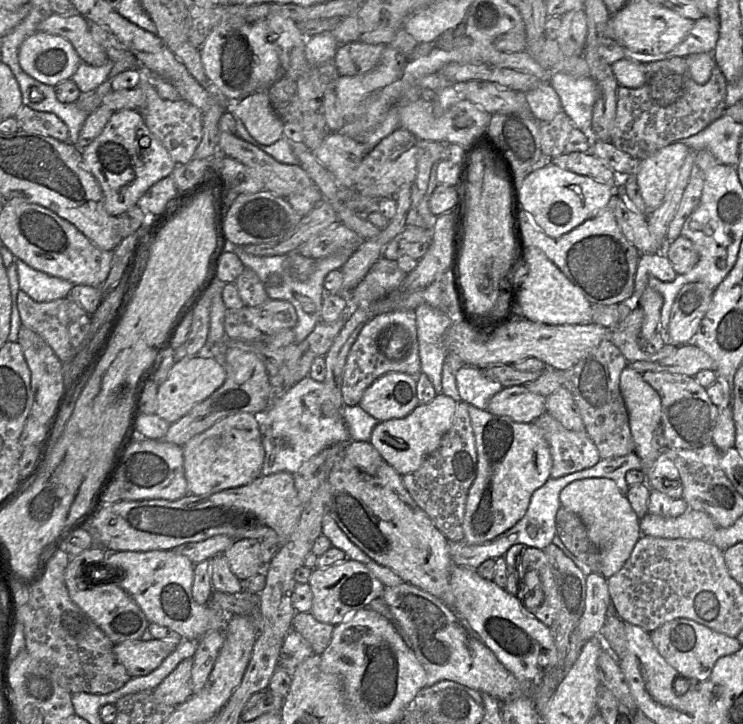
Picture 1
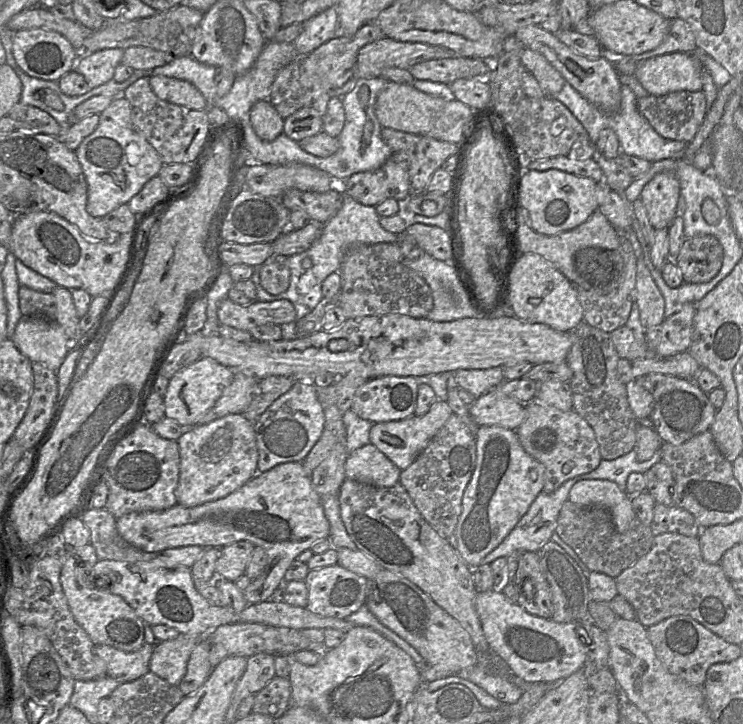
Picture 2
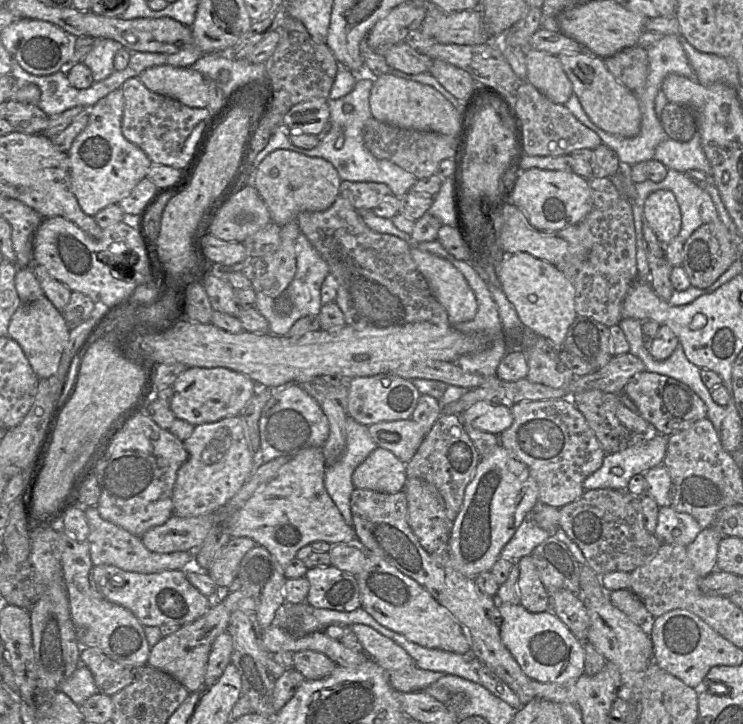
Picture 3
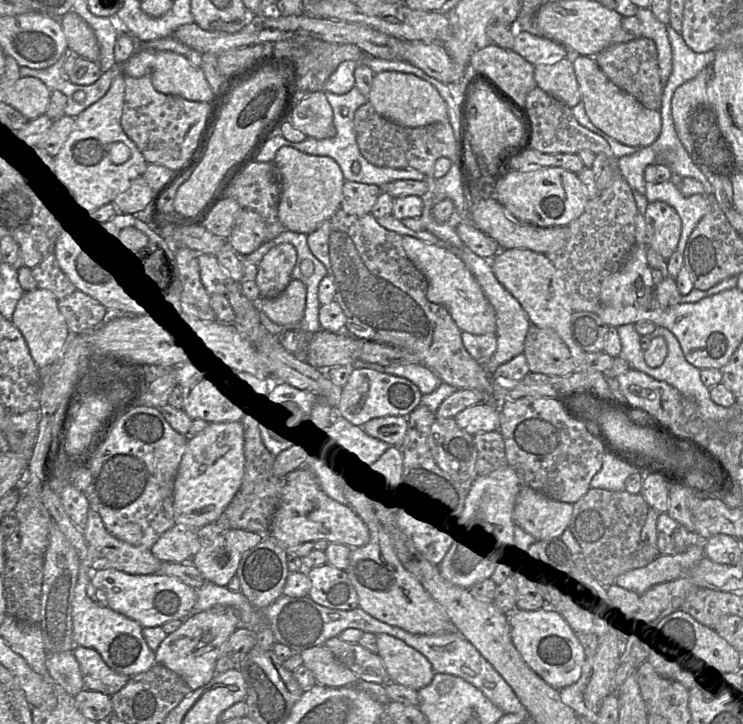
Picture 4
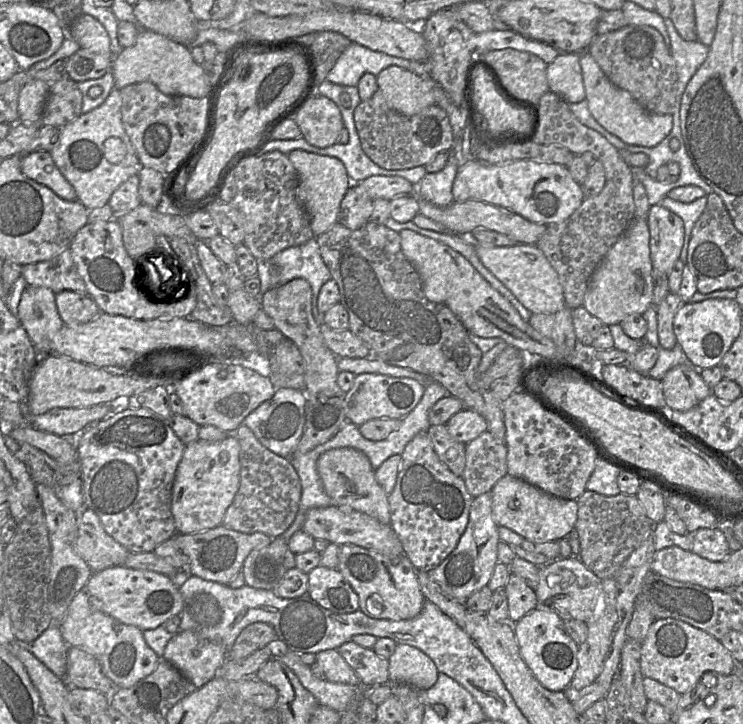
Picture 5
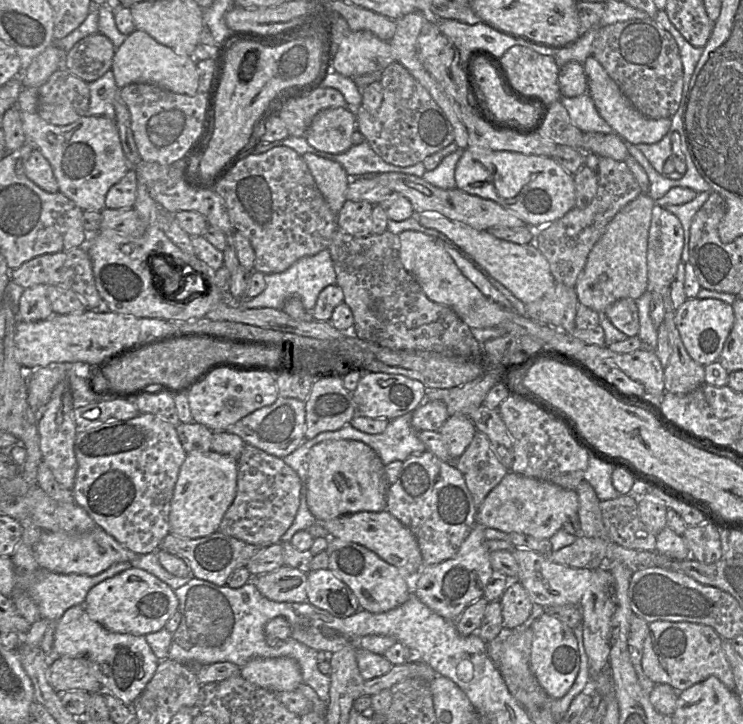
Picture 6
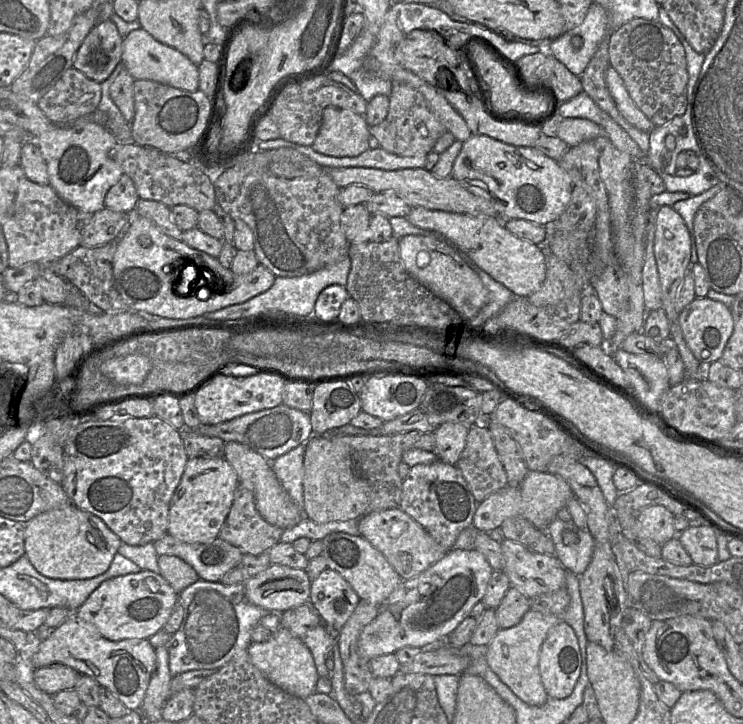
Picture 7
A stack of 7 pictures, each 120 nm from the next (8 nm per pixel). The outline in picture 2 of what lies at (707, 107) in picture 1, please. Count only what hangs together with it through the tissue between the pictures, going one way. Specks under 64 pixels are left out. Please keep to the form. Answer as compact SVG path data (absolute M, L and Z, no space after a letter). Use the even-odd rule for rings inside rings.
M702 90L677 91L662 96L648 95L637 99L637 109L663 138L689 143L694 139L706 116L706 96Z

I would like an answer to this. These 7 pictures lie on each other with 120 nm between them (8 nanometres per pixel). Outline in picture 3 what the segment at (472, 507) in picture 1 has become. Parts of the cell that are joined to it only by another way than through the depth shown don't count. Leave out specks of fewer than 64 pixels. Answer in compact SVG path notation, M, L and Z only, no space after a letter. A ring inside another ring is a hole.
M501 444L487 456L481 457L465 489L464 500L447 544L454 567L473 579L479 573L491 571L503 547L538 504L538 486L528 467L515 459Z

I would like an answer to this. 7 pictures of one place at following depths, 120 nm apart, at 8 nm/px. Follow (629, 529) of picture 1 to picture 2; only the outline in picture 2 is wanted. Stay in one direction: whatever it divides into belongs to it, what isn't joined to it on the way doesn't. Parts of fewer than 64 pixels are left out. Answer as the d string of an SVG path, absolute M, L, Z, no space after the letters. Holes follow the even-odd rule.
M580 480L569 491L568 500L579 505L605 507L611 515L616 530L626 532L636 518L631 496L610 480Z

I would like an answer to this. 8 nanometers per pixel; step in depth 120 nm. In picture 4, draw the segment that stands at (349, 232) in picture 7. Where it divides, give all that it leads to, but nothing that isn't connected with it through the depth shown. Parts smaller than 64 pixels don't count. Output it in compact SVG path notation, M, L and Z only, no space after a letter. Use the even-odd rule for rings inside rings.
M345 181L340 208L351 215L371 214L372 207L381 193L382 190L377 185Z

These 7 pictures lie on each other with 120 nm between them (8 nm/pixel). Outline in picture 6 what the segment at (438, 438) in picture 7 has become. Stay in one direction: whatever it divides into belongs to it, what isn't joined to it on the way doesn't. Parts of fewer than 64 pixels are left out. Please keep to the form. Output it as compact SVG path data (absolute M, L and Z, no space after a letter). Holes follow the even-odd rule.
M452 415L440 428L448 452L457 460L471 443L477 432L473 422L466 415Z

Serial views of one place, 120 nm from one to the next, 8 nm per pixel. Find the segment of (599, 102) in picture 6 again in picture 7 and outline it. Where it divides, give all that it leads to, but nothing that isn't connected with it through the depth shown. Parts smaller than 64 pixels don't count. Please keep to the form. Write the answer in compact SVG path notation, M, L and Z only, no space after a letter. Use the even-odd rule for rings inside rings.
M612 66L606 70L605 80L607 88L623 117L637 129L650 133L655 125L637 107L625 86L624 80Z

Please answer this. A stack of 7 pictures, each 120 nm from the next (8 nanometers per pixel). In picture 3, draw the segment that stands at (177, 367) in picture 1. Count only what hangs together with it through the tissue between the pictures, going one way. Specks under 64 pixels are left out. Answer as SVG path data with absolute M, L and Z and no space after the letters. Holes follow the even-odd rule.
M190 367L175 380L170 410L193 426L239 415L256 393L256 383L246 375L224 367Z

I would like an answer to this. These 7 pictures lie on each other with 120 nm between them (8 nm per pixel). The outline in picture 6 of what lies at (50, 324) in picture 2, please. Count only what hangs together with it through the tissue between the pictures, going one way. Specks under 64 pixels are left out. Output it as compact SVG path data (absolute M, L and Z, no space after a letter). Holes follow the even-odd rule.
M35 285L24 289L18 308L18 321L36 322L54 315L45 285Z

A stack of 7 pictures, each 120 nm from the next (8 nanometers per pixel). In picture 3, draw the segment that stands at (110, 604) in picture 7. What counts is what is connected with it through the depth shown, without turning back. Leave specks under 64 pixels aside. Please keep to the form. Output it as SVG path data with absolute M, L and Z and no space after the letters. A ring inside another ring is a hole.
M103 564L91 569L90 585L106 600L132 612L143 626L160 627L164 624L183 626L199 619L211 608L208 597L201 594L188 581L185 570L142 574Z

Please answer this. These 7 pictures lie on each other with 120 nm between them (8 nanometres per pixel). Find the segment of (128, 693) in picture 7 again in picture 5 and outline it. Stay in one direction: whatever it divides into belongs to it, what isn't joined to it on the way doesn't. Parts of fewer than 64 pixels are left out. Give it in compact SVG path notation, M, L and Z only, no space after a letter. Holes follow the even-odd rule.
M84 587L73 598L60 625L63 640L69 647L79 647L93 655L103 674L117 688L129 688L150 675L161 658L146 644L142 630L123 624L102 611L92 610L89 597Z

